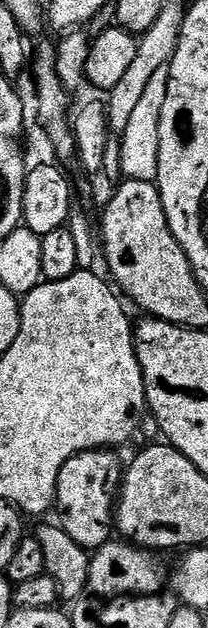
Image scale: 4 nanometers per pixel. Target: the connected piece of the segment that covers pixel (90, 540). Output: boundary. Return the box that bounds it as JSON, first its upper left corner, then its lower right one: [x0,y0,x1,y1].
[56,449,124,552]

